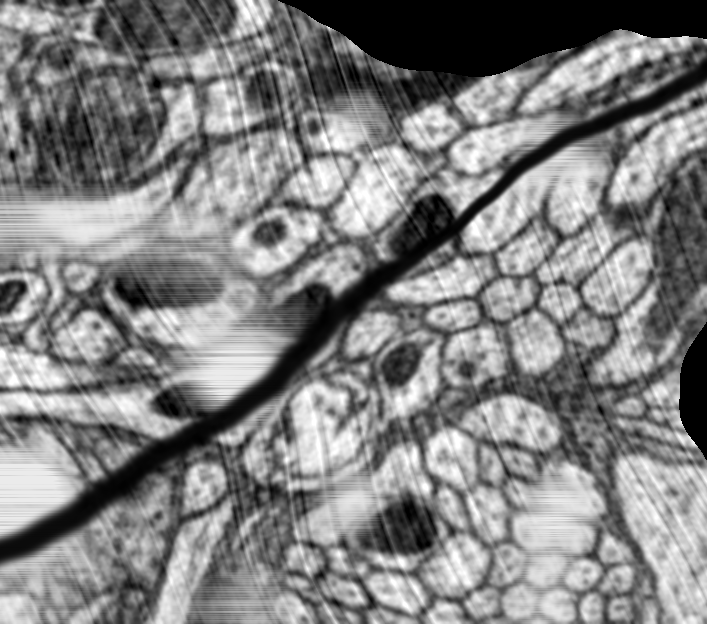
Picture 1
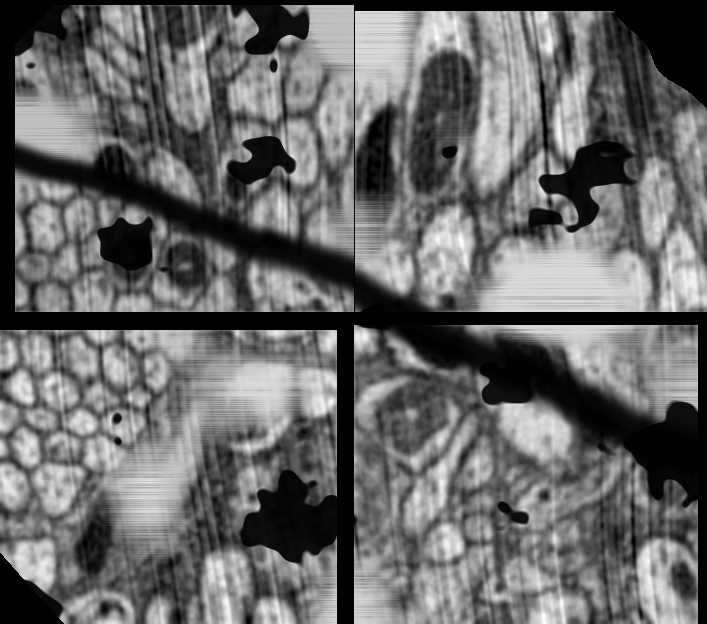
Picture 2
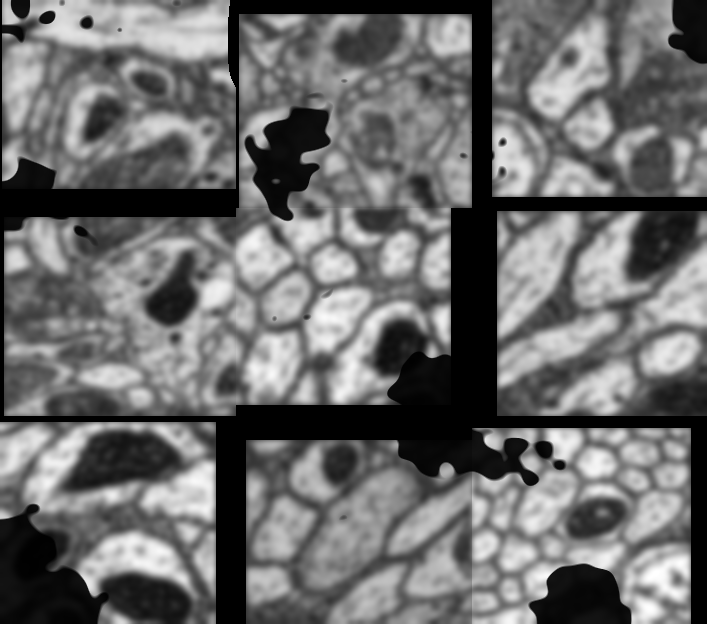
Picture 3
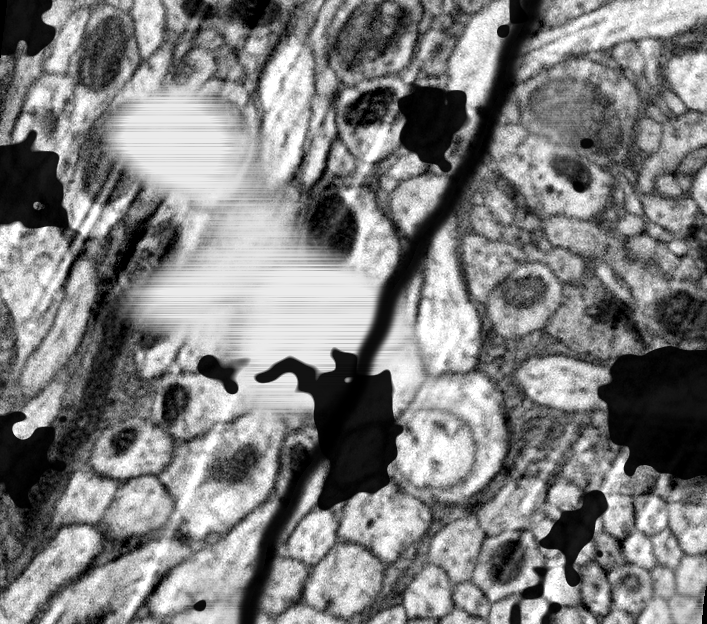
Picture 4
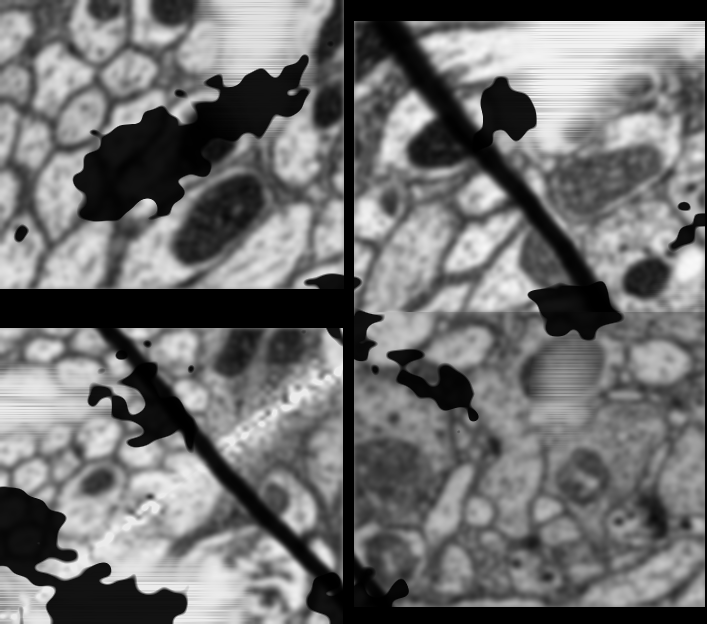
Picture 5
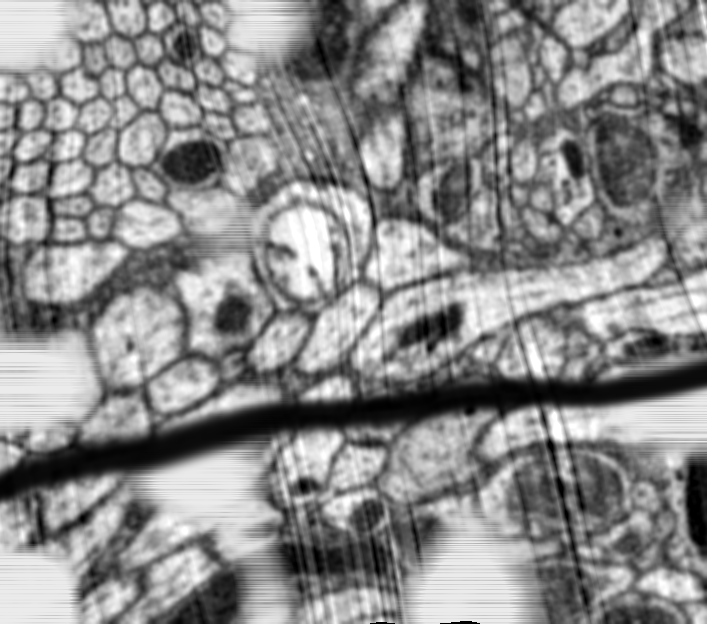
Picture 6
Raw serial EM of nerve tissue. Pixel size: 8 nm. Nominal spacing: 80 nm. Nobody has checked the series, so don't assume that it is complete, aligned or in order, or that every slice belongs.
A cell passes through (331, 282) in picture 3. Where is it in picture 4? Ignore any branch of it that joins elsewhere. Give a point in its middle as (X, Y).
(316, 533)

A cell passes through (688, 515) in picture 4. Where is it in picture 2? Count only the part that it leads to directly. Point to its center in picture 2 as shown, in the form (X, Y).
(57, 486)

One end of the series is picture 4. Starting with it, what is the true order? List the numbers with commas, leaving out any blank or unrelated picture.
4, 6, 1, 3, 5, 2

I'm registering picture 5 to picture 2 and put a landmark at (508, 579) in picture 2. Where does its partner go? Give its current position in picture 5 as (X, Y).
(558, 525)

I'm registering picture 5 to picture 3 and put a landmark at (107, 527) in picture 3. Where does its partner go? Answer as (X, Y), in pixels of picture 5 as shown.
(400, 87)

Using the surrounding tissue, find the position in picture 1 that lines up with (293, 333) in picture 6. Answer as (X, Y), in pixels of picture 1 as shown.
(348, 346)

